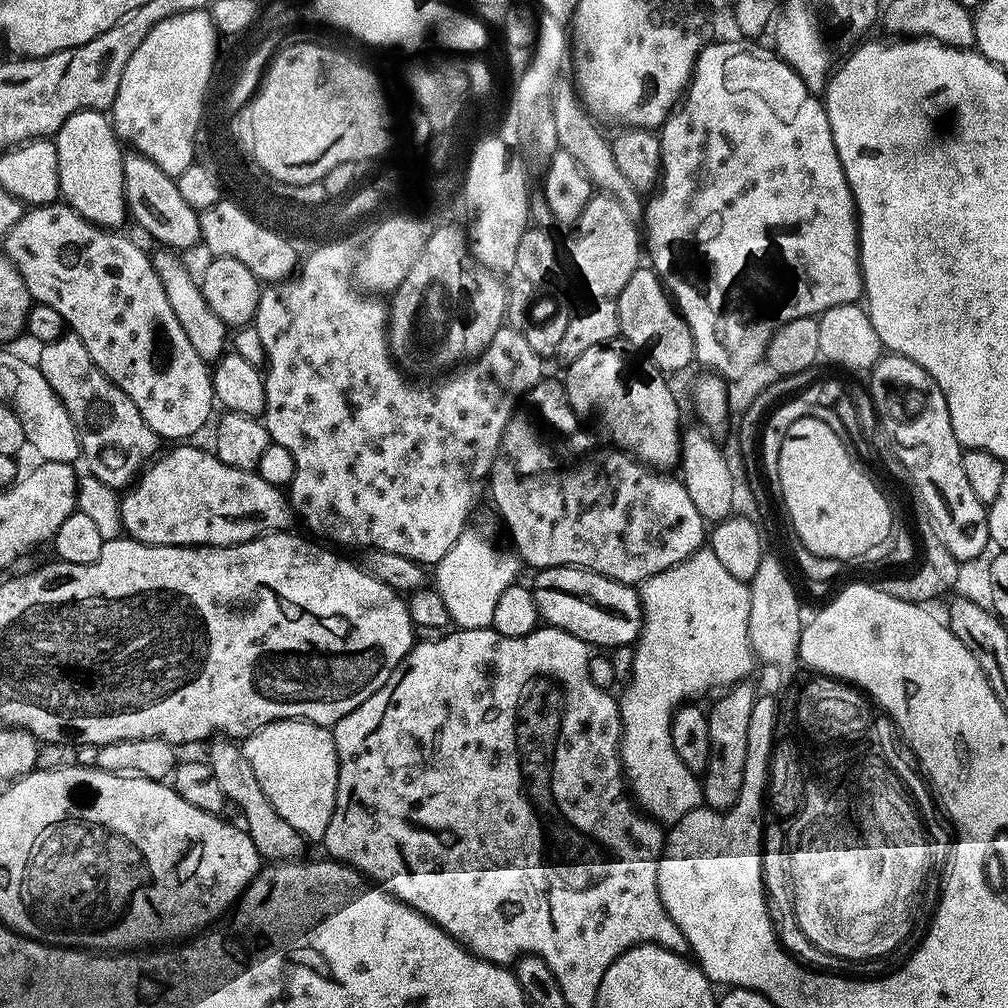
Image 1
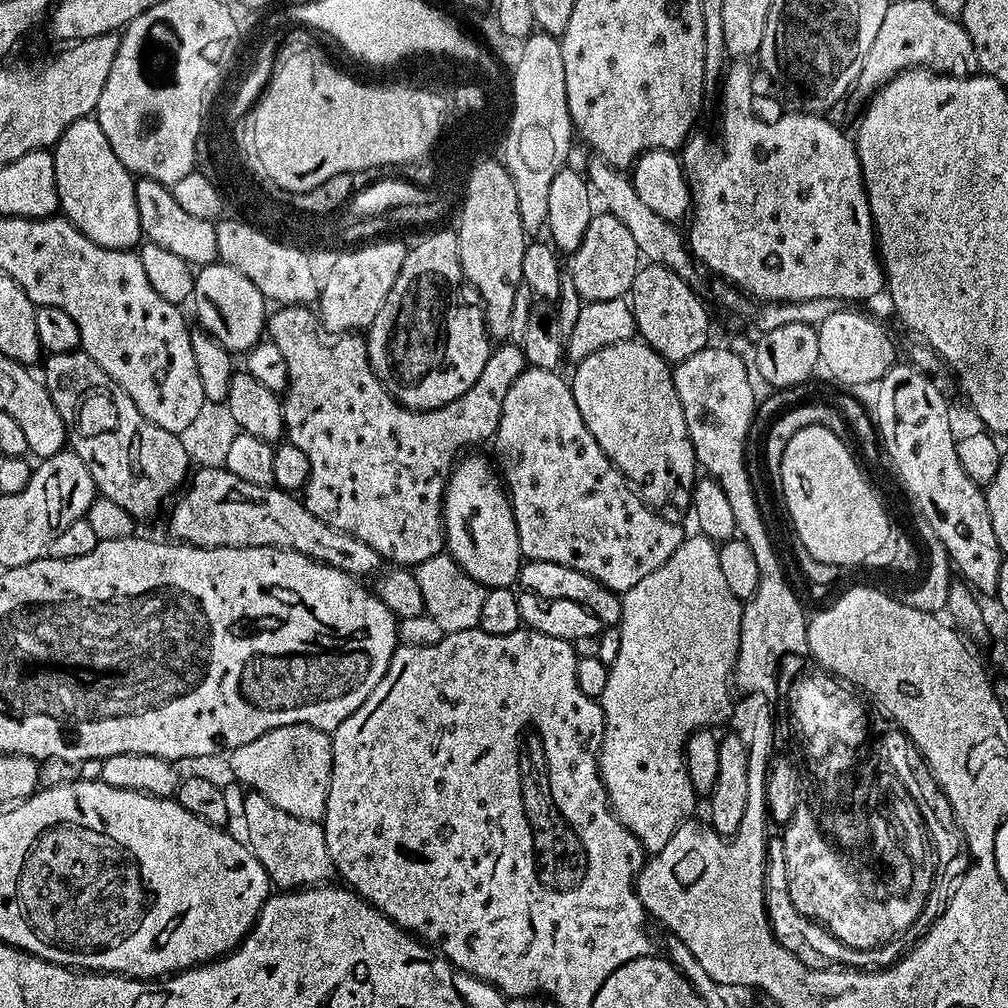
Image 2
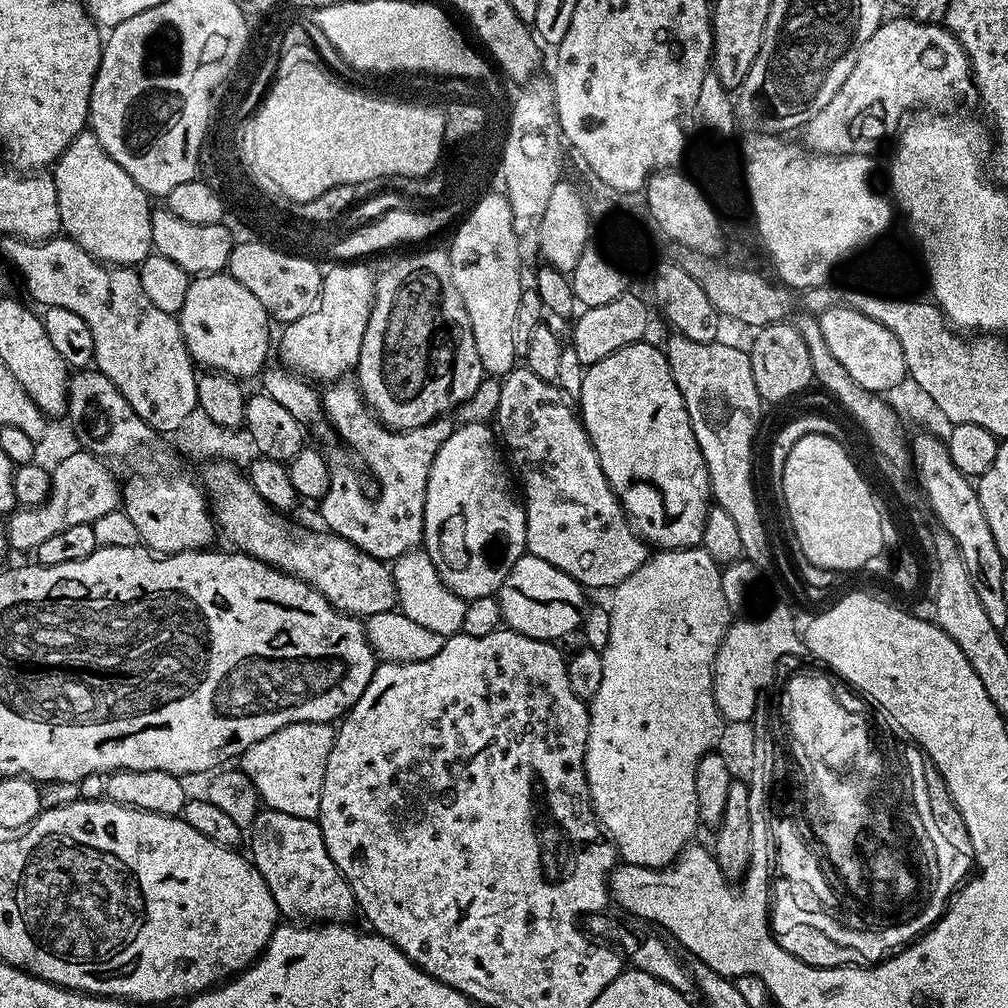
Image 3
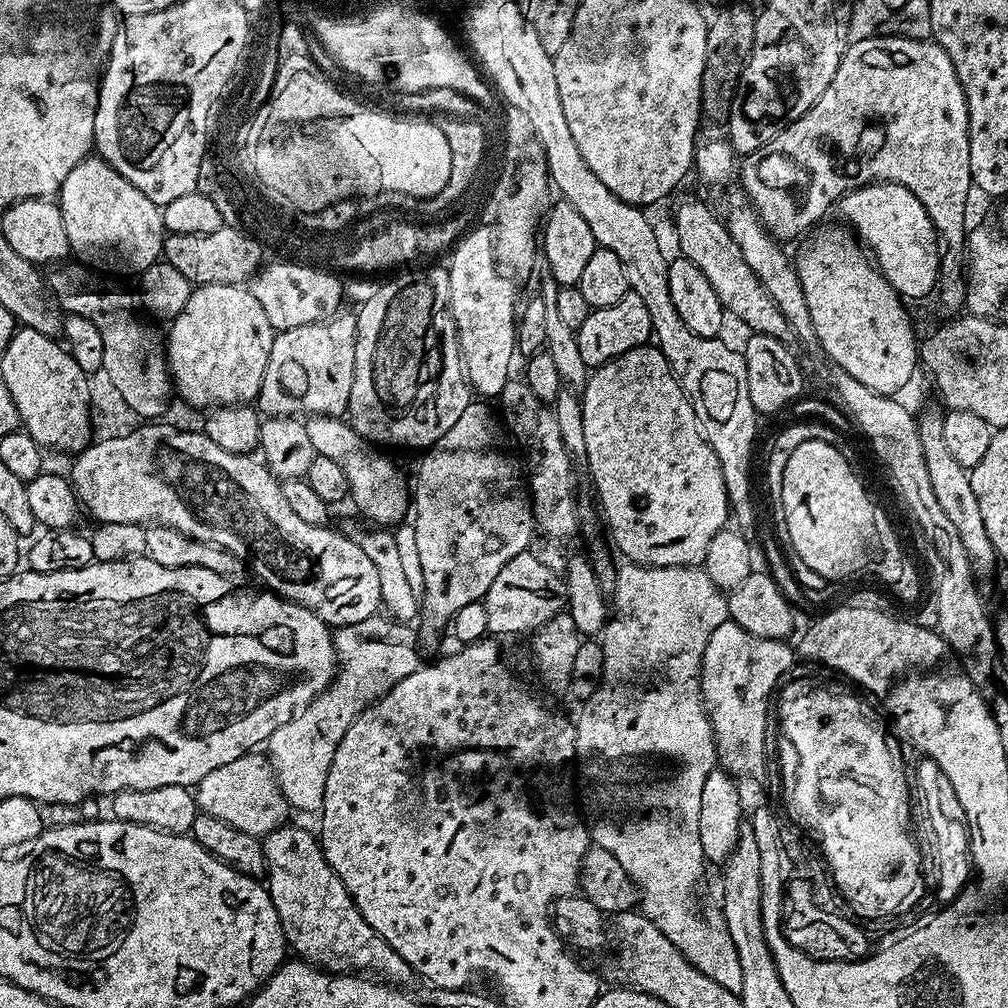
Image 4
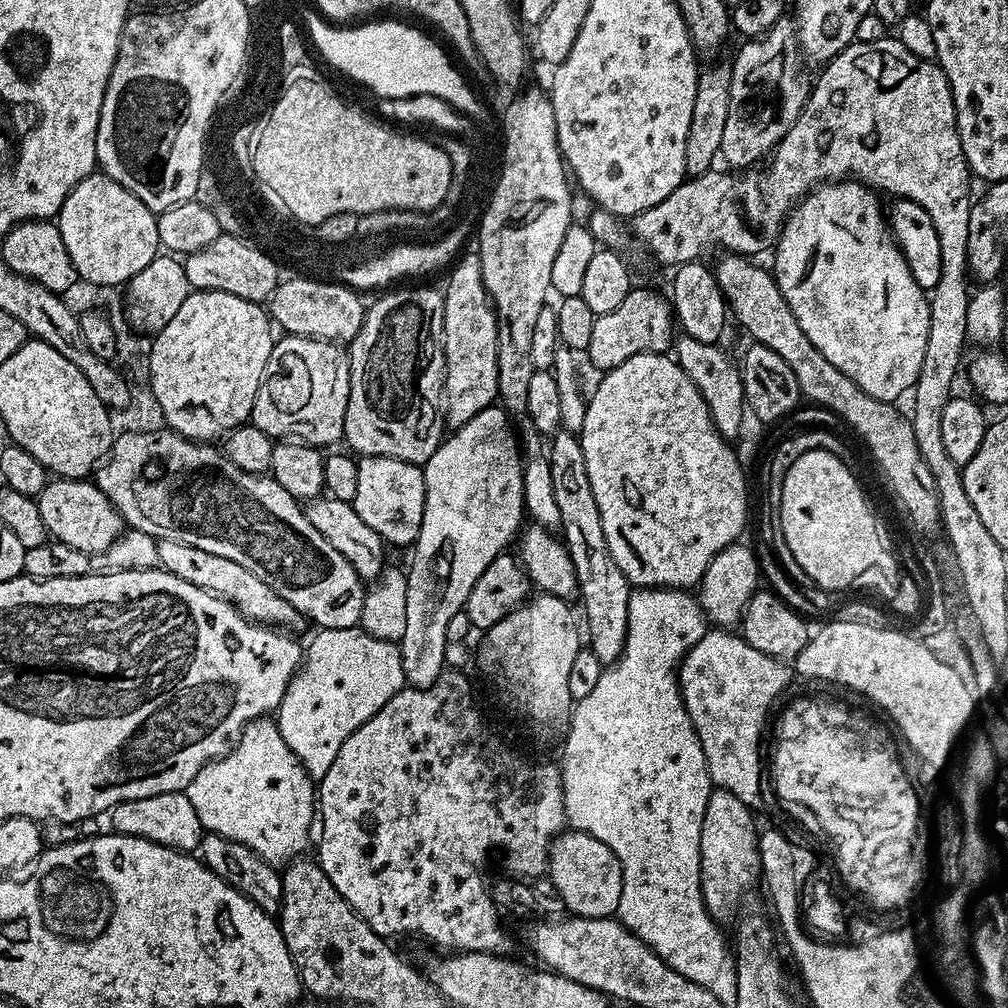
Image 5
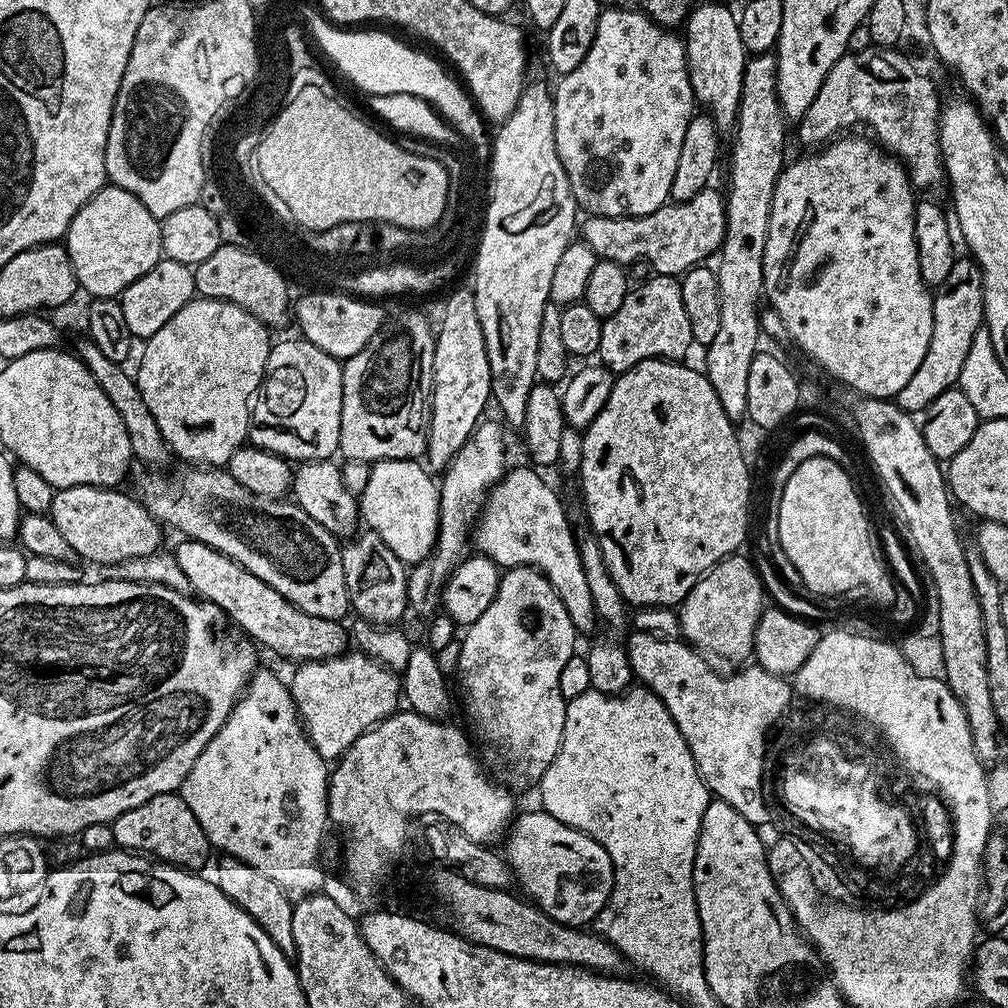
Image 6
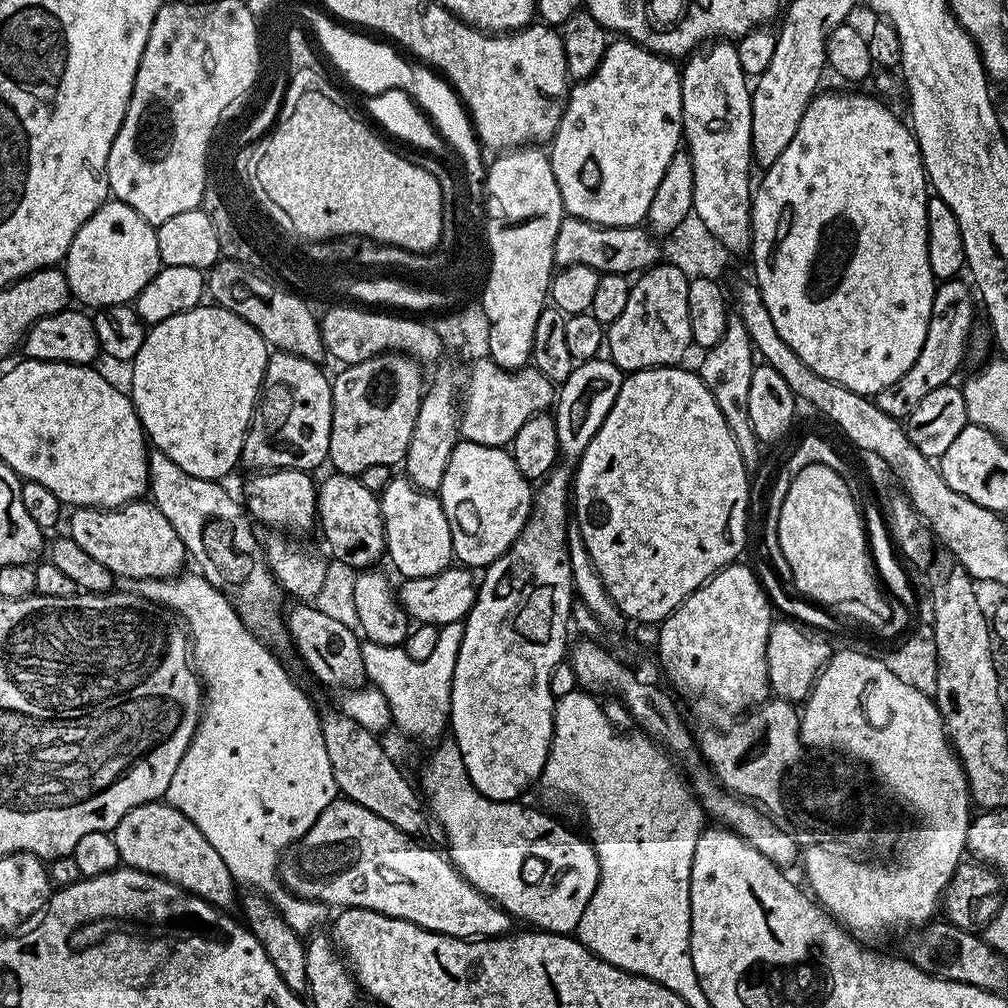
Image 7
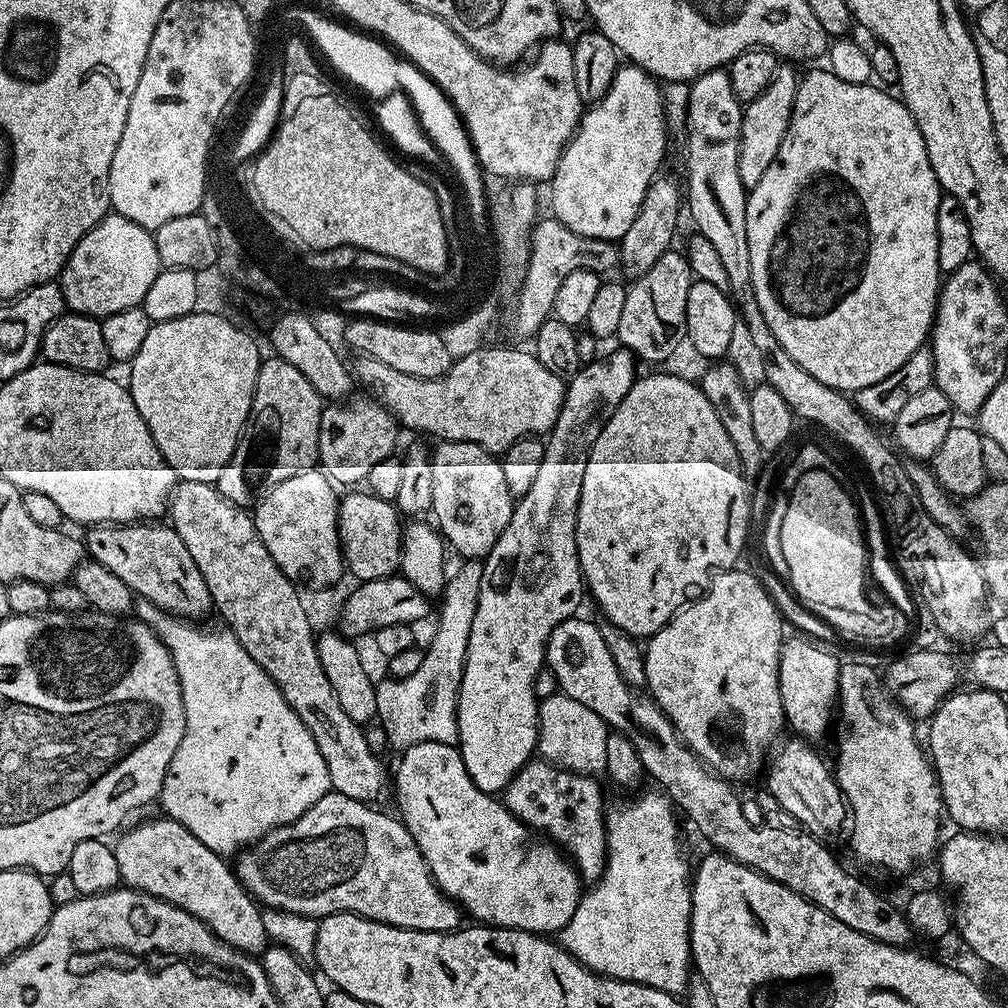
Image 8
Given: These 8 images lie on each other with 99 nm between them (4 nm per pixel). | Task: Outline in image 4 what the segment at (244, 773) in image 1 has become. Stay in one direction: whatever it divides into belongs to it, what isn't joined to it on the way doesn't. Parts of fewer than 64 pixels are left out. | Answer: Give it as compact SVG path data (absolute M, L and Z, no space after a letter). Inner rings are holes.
M292 822L276 828L263 837L264 866L266 869L266 887L274 906L278 910L278 922L282 922L284 943L292 948L299 959L305 960L325 972L333 974L371 974L384 982L396 986L408 986L414 980L414 973L407 962L390 947L362 918L358 906L352 901L352 895L346 890L342 878L326 862L320 841L304 828L295 828Z

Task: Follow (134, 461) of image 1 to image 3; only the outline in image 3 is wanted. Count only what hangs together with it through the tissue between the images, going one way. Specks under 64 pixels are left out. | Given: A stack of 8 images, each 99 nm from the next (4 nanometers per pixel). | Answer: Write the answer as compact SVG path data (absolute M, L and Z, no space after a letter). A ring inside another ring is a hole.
M76 370L71 373L68 382L68 410L66 420L72 423L72 432L81 449L104 461L108 469L122 482L122 511L134 522L140 535L140 544L153 554L173 556L179 552L208 550L218 540L215 519L206 503L205 493L199 483L191 484L184 477L184 468L180 465L181 453L167 444L165 437L156 432L122 398L122 394L99 370Z

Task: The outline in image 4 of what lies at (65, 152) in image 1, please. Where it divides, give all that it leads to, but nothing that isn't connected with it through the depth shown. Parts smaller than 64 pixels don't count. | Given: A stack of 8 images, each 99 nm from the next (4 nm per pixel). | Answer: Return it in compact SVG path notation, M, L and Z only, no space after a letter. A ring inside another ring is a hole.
M90 154L70 174L66 174L66 182L62 182L58 193L58 203L62 222L66 222L66 238L69 249L77 261L88 266L105 264L108 268L129 268L135 274L141 274L161 259L164 250L164 223L162 222L161 205L150 202L138 186L126 182L114 166L110 166L99 154Z

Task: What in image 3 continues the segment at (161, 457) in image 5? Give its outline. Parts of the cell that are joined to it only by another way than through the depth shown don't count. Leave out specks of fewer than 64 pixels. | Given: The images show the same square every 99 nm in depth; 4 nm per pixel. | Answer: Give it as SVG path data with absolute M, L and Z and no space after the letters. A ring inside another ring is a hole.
M75 450L64 456L51 469L52 490L48 499L36 508L21 507L7 517L8 547L20 552L31 553L50 534L61 526L92 525L102 514L110 514L110 510L118 507L122 500L122 488L104 461L93 456L87 450ZM227 460L203 465L202 488L210 501L210 511L217 529L239 551L277 568L295 580L306 582L348 616L367 618L397 607L398 593L392 569L385 561L376 560L348 540L333 536L327 530L311 532L308 528L288 525L275 508L267 504L255 490L243 471Z

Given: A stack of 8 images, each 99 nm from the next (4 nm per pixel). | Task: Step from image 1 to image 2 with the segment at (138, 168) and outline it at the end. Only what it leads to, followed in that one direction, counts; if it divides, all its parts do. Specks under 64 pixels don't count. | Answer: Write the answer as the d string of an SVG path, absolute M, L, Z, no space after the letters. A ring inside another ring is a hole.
M143 178L136 180L136 201L138 202L138 222L143 239L163 250L170 250L191 266L203 266L217 263L218 234L215 223L211 220L194 218L186 214L178 202L174 202L171 187Z

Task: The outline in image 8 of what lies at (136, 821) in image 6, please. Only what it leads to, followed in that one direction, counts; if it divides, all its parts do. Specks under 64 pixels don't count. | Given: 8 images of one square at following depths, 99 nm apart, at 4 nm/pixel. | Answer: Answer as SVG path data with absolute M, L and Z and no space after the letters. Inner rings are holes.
M167 818L148 820L145 824L136 824L129 832L119 833L120 841L115 841L114 851L118 858L118 870L121 881L127 887L162 898L198 918L222 942L226 942L239 952L249 954L263 953L270 941L266 926L262 926L262 908L251 892L240 882L233 865L225 857L218 855L210 846L202 846L186 826Z

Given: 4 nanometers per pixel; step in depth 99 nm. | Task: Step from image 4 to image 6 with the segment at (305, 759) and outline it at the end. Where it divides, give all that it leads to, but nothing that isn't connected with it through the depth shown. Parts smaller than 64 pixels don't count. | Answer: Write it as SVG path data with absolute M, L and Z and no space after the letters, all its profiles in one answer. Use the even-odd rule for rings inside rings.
M349 650L342 656L329 660L310 660L299 665L300 668L290 679L292 697L296 703L296 711L308 740L318 750L318 754L326 762L335 761L344 755L350 745L363 732L369 732L374 725L392 715L402 704L401 677L394 674L393 669L378 666L376 661L369 660L367 654L359 650Z

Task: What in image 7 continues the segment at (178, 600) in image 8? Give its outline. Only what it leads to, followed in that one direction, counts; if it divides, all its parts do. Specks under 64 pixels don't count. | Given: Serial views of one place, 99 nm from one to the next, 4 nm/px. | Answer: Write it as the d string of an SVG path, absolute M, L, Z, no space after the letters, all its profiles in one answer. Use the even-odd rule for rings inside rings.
M133 502L124 504L121 508L76 508L73 516L68 520L67 535L72 537L86 554L92 555L106 570L112 572L113 577L126 578L162 578L167 580L179 573L186 561L186 553L182 538L174 531L174 526L166 522L166 514L158 510L151 502Z

